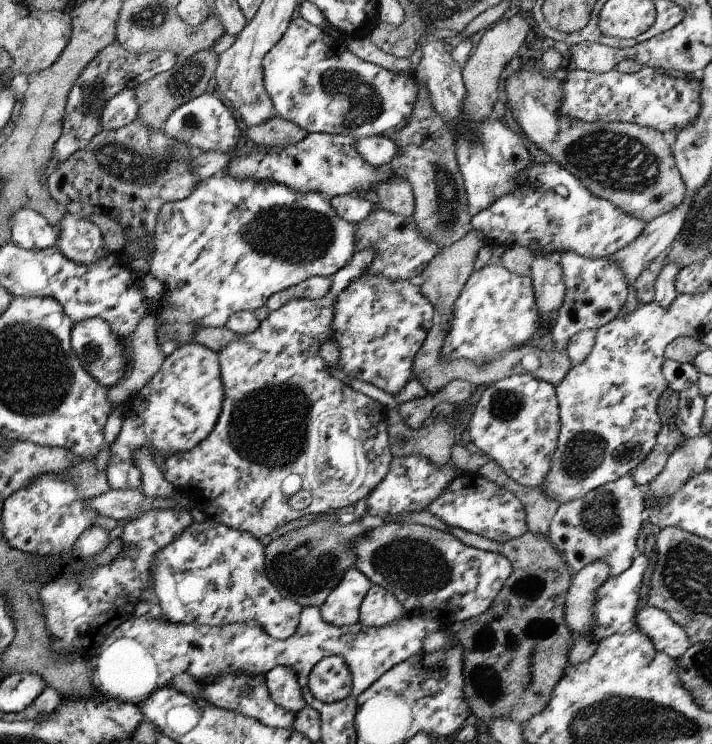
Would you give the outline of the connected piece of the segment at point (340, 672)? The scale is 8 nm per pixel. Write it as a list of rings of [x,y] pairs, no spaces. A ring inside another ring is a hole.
[[[340,655],[320,660],[310,674],[311,693],[324,703],[343,701],[353,692],[351,672]]]

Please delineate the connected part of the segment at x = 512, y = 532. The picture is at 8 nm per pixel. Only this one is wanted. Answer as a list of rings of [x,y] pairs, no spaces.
[[[478,472],[456,477],[427,511],[440,518],[448,527],[461,528],[499,543],[520,538],[529,530],[526,520],[528,512],[524,510],[520,499],[499,484],[486,480]]]

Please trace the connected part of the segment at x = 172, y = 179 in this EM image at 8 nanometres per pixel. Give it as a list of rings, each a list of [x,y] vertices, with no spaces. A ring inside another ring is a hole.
[[[135,119],[132,123],[114,130],[102,129],[86,147],[71,154],[68,159],[63,163],[58,164],[58,166],[54,166],[51,175],[48,178],[50,194],[60,202],[60,204],[64,205],[67,212],[73,216],[88,218],[90,214],[94,213],[108,214],[108,216],[122,226],[126,237],[130,237],[131,242],[133,242],[136,237],[141,237],[156,231],[157,218],[160,209],[166,207],[171,202],[186,199],[187,196],[190,196],[191,192],[195,190],[196,186],[198,186],[202,179],[191,170],[191,160],[195,156],[198,156],[200,152],[201,151],[198,151],[197,149],[188,149],[185,143],[181,143],[173,138],[168,138],[168,135],[164,133],[163,130],[152,133],[149,130],[149,127],[146,127],[138,119]]]

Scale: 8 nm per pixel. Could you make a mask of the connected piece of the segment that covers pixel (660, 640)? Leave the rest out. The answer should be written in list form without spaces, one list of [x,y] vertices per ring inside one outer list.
[[[650,605],[637,610],[635,628],[650,638],[656,650],[665,652],[674,660],[691,645],[683,628],[668,613]]]

